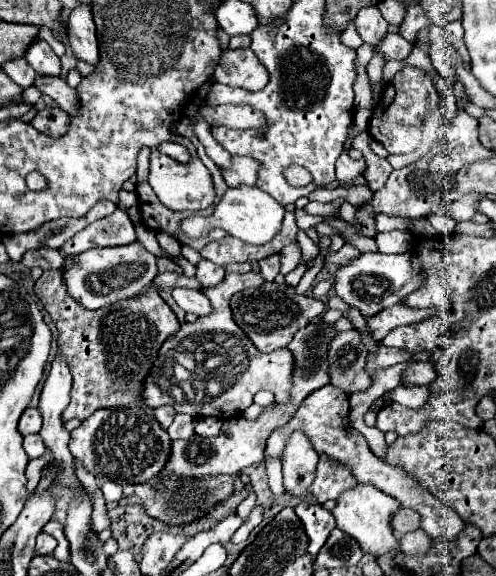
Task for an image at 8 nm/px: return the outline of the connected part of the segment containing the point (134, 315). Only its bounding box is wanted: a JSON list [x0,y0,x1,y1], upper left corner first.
[35,270,179,420]

